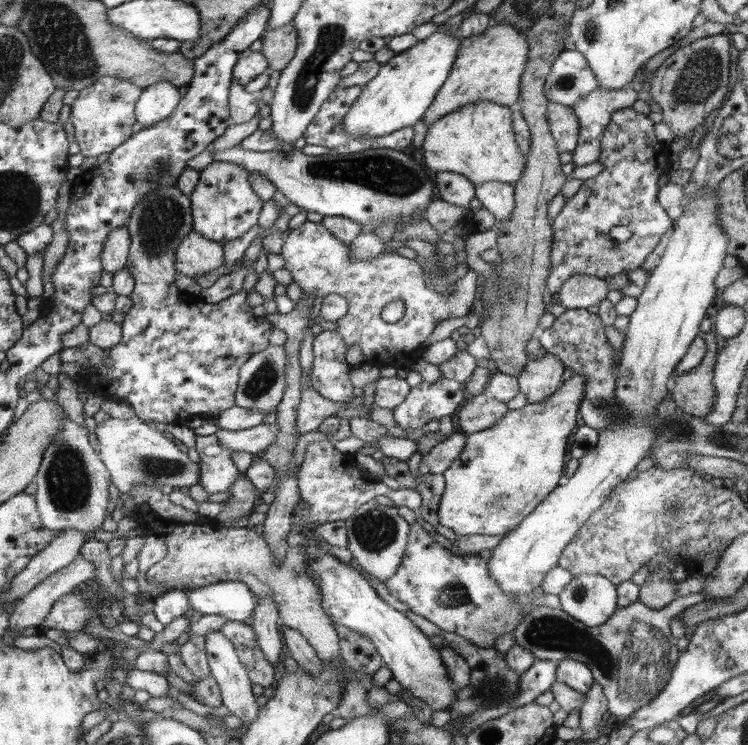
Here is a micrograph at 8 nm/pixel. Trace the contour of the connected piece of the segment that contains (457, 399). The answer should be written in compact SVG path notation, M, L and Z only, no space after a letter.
M442 377L438 382L432 384L422 381L417 387L411 388L406 400L399 407L393 409L394 420L403 430L424 428L420 424L428 424L430 420L440 420L446 414L456 412L456 408L460 406L460 402L464 400L466 395L467 392L464 392L462 382L456 382L451 378Z

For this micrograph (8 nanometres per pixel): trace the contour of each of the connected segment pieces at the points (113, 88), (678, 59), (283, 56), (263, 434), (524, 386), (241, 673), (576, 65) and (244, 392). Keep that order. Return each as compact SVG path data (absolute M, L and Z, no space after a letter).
M104 76L82 89L79 98L72 102L69 119L74 128L75 140L80 146L80 154L84 157L100 156L124 144L134 134L132 126L136 123L135 107L142 92L132 81L110 76Z
M727 34L701 38L676 50L654 73L646 88L662 109L662 122L672 129L676 138L686 137L712 110L724 104L730 84L730 48L732 44Z
M292 24L280 28L267 28L261 38L261 54L269 63L269 70L282 71L294 58L297 48L297 32Z
M276 422L273 424L262 423L246 430L219 428L215 435L222 446L232 451L261 455L271 444L276 442L275 436L278 431L279 426Z
M556 354L529 360L517 377L519 392L526 394L527 402L542 402L560 388L565 366Z
M210 631L205 636L205 646L210 672L220 687L223 705L228 708L230 715L234 714L242 722L254 720L260 706L256 702L256 696L252 693L251 684L253 682L249 679L248 670L241 664L237 656L234 643L220 631Z
M565 50L554 60L553 70L546 78L545 96L549 102L573 108L597 86L596 75L584 55Z
M269 345L252 356L240 372L235 405L272 413L283 397L286 363L285 345Z

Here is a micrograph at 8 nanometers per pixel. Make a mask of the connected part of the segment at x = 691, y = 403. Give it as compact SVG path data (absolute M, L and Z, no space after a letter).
M714 342L705 360L693 370L674 376L669 395L674 402L692 416L705 418L711 413L717 398L714 376L717 362L718 342Z

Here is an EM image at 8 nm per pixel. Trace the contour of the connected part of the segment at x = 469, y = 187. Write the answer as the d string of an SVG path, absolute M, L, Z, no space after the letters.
M452 172L436 174L436 184L439 196L450 204L467 208L475 196L475 185L464 176Z

